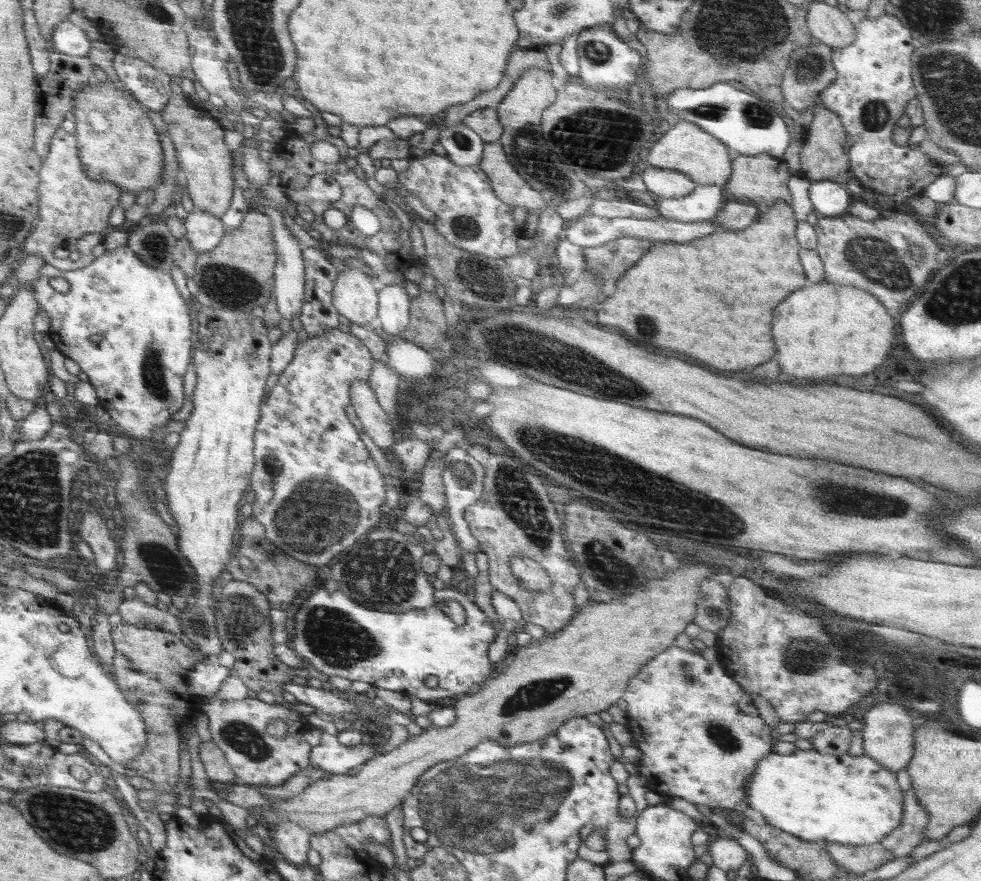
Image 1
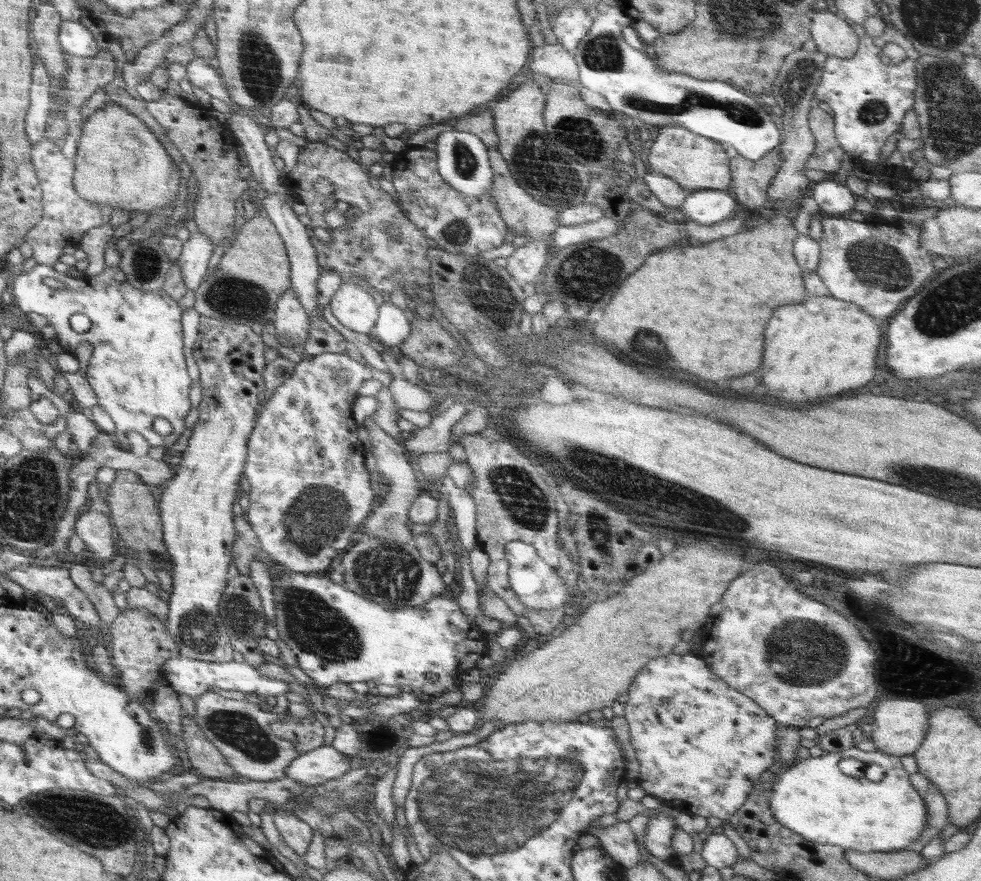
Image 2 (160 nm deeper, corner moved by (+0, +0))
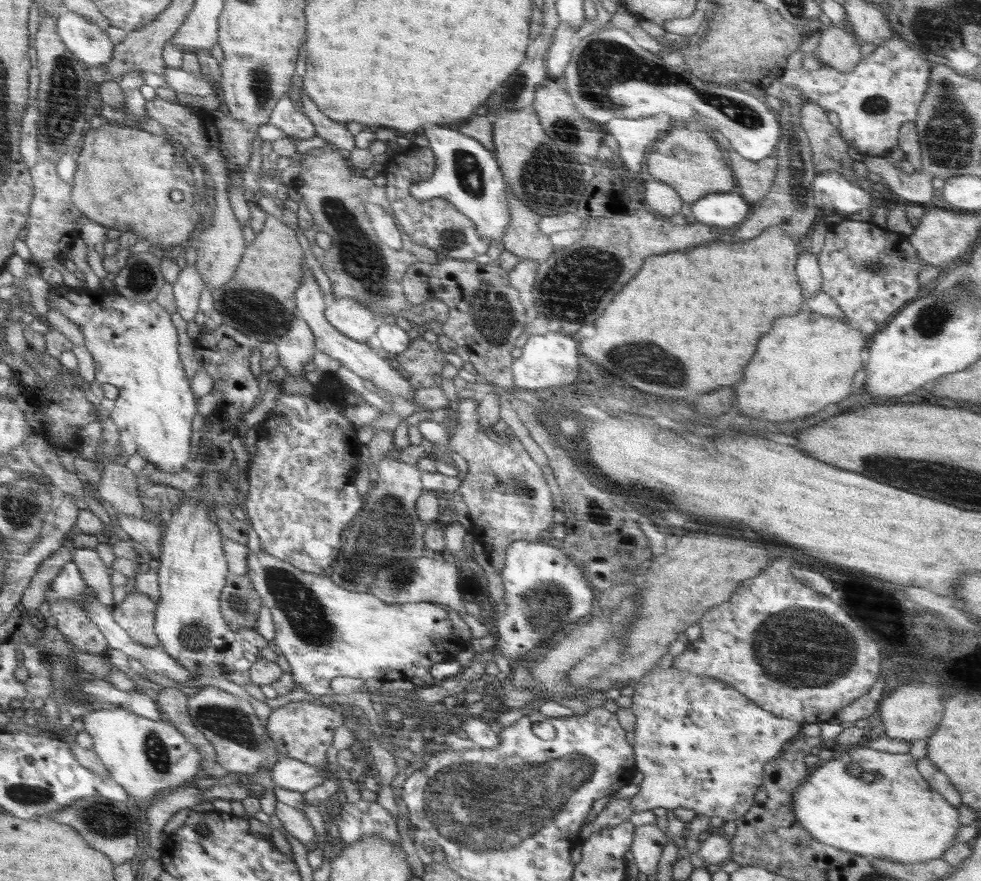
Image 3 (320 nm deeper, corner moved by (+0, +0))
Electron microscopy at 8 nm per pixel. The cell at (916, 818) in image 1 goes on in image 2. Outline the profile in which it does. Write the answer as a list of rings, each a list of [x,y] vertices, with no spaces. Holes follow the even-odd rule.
[[[924,774],[909,776],[914,788],[923,798],[924,807],[927,808],[927,825],[921,832],[919,839],[912,843],[908,849],[919,852],[927,846],[944,826],[948,826],[948,805],[944,795],[934,783]]]

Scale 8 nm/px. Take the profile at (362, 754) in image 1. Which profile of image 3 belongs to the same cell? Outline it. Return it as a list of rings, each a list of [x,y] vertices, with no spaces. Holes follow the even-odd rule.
[[[284,757],[272,768],[271,776],[276,787],[305,793],[332,777],[333,771],[316,769],[300,760]]]

